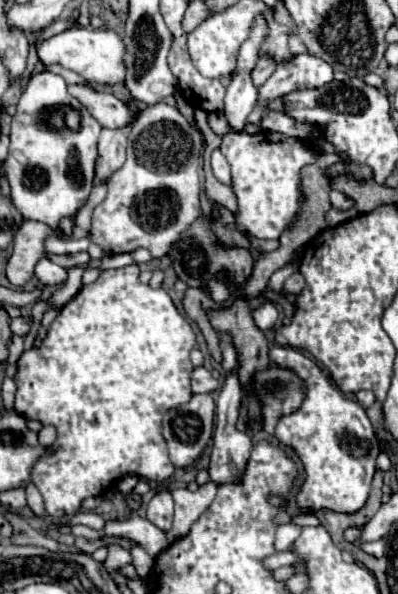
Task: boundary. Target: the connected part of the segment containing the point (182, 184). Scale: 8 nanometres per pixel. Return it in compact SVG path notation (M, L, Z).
M157 102L145 106L137 118L131 140L127 144L125 164L109 178L107 198L93 210L91 240L101 246L103 254L133 252L135 248L145 248L153 258L163 258L171 246L181 238L181 234L197 220L199 208L199 158L201 158L201 132L193 128L185 116L167 102Z

